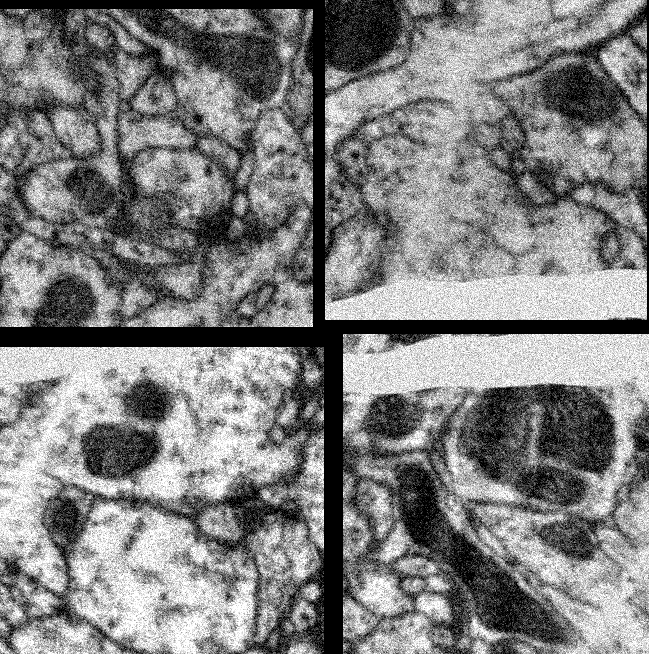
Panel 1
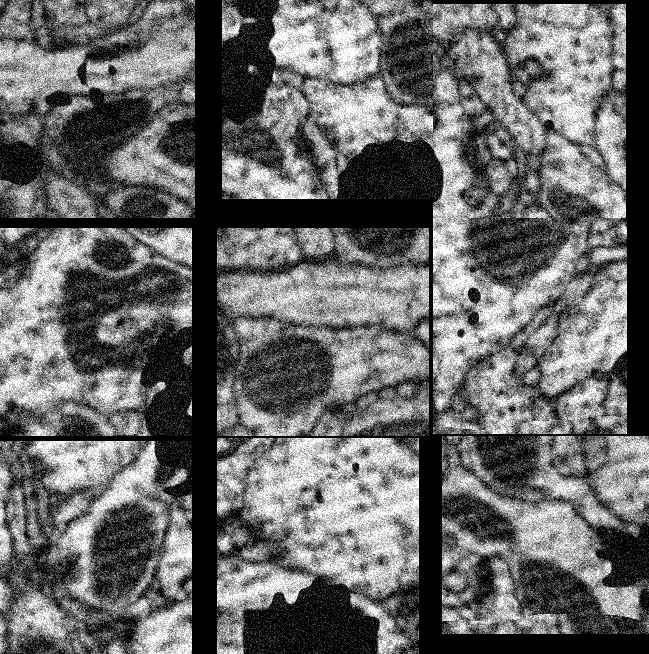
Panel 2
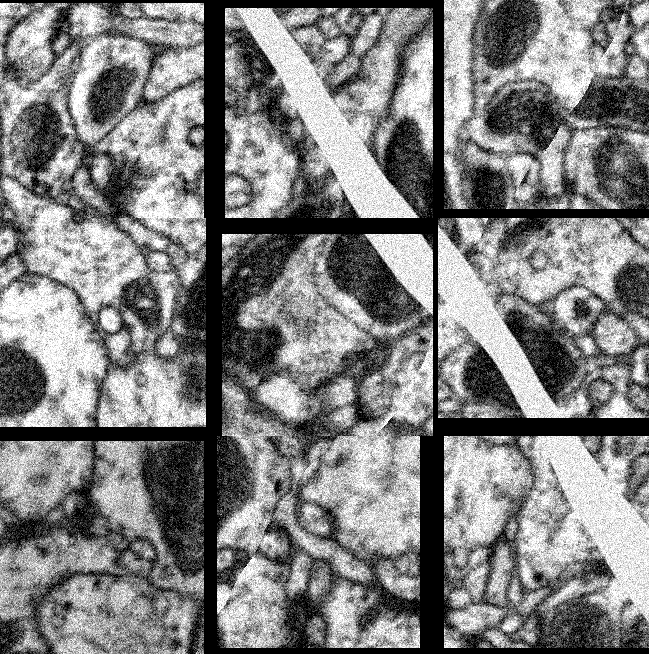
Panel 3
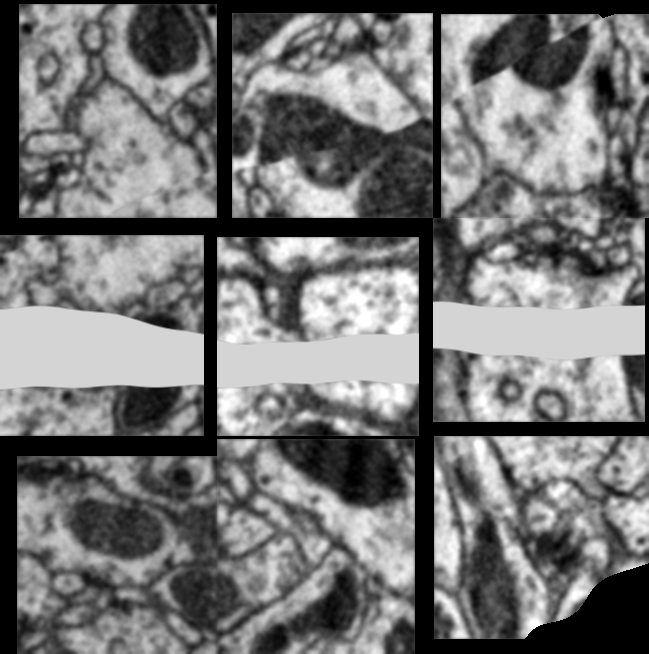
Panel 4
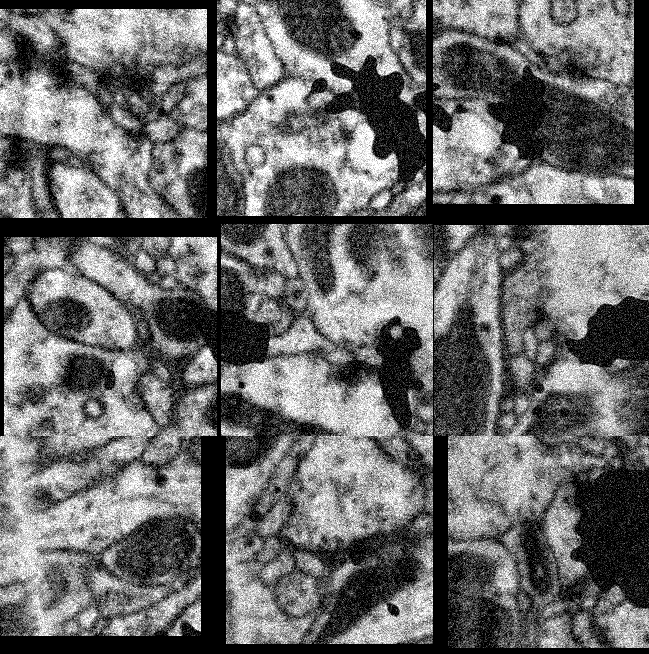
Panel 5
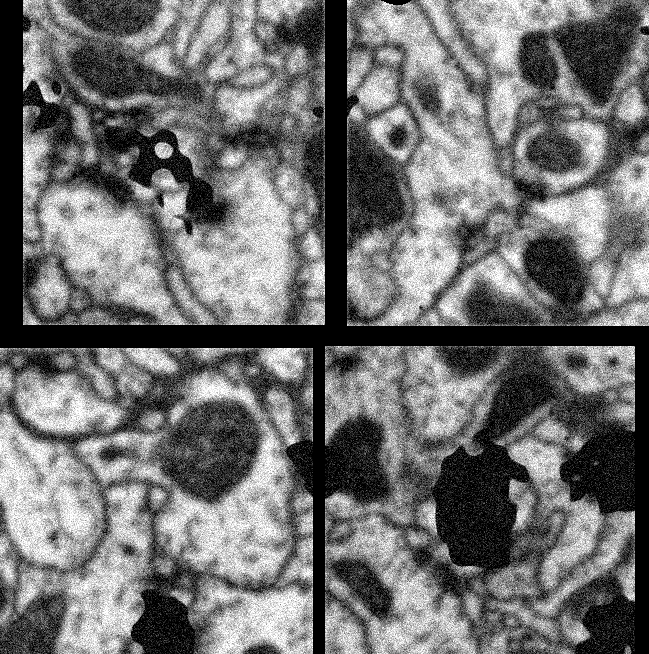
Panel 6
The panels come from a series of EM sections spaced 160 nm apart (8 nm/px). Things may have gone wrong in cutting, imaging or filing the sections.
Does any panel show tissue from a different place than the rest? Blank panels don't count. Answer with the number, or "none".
none

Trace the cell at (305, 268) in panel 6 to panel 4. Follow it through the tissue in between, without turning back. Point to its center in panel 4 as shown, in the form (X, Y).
(237, 331)

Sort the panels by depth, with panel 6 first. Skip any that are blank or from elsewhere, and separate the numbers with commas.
6, 3, 4, 5, 2, 1

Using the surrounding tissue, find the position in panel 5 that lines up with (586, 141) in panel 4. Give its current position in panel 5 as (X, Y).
(538, 451)

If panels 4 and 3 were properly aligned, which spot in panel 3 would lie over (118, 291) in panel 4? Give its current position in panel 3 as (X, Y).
(502, 453)

